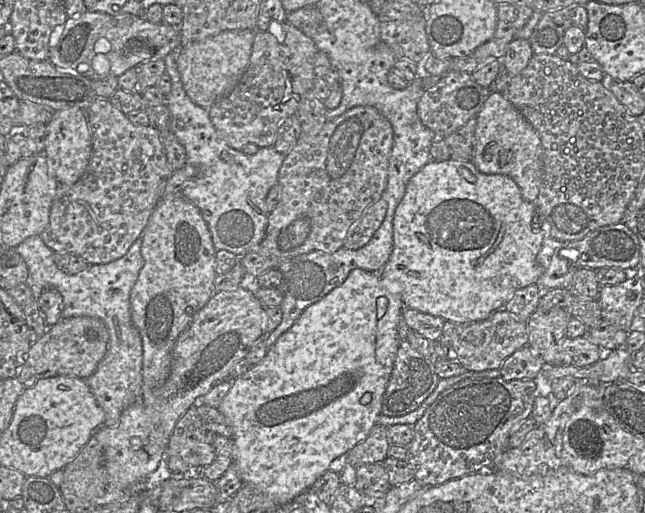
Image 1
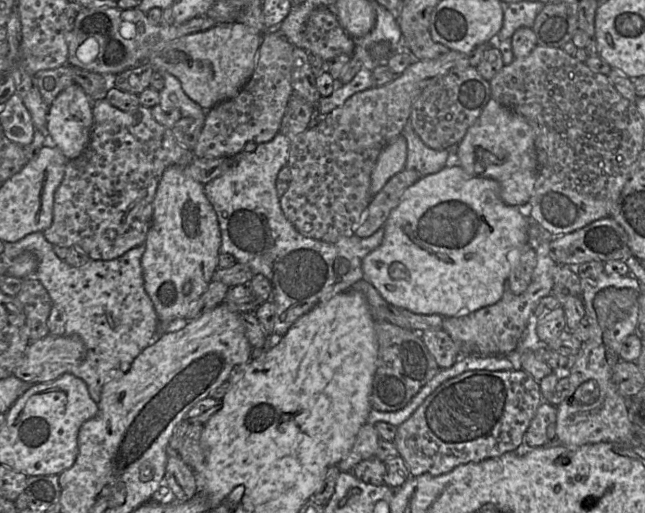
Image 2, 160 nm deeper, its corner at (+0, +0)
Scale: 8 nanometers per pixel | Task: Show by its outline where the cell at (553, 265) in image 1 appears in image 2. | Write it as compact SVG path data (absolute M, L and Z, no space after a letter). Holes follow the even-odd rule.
M549 240L533 243L535 243L537 263L532 273L531 282L523 293L514 294L507 287L506 280L503 296L495 304L485 306L468 314L443 318L442 329L449 334L457 346L460 356L507 356L520 345L523 333L532 318L533 310L537 303L541 298L552 293L554 285L553 274L557 265L556 261L550 256Z

